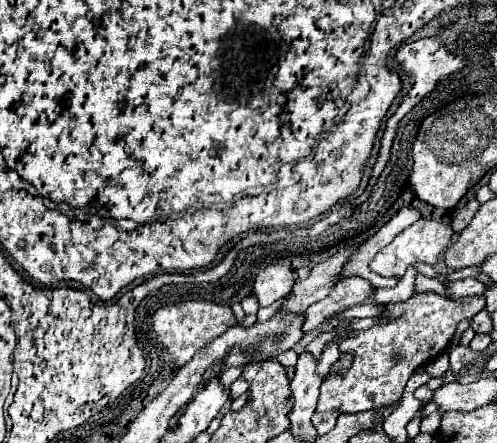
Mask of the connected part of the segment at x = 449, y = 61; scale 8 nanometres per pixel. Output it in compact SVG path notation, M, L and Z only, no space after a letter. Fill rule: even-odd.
M419 39L419 41L403 43L403 45L397 49L395 59L397 59L397 63L403 67L403 71L411 77L411 91L405 95L405 99L401 101L393 117L389 117L381 143L393 143L395 133L397 133L397 123L411 111L411 107L413 107L425 93L429 93L429 91L437 85L439 79L443 79L443 77L455 73L457 69L461 69L461 67L465 65L463 59L459 59L459 57L453 55L453 53L449 53L437 39Z

